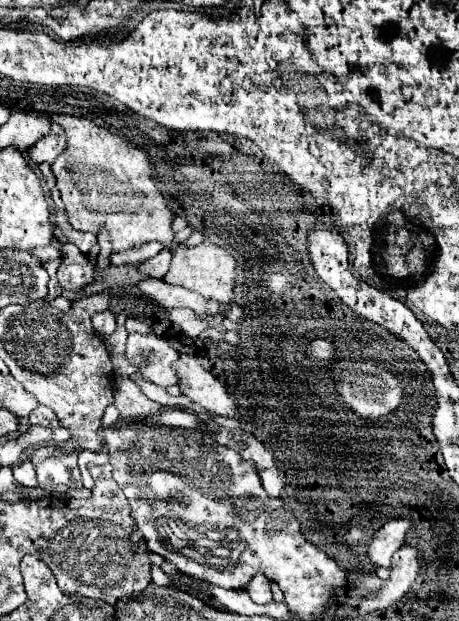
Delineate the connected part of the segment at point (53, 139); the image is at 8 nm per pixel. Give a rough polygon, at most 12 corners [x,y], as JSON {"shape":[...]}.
{"shape":[[59,124],[29,148],[33,166],[53,162],[63,152],[67,140]]}

